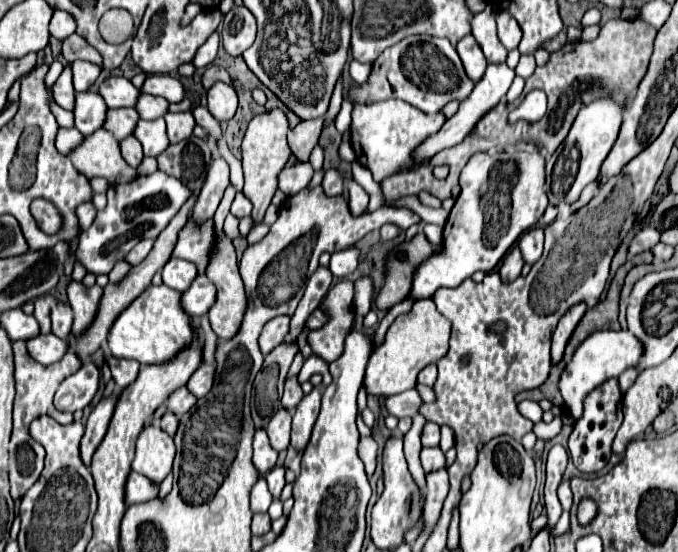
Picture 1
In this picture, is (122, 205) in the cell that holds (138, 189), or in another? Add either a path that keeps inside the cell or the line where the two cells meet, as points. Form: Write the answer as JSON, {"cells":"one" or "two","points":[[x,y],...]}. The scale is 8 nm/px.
{"cells":"one","points":[[130,200]]}

